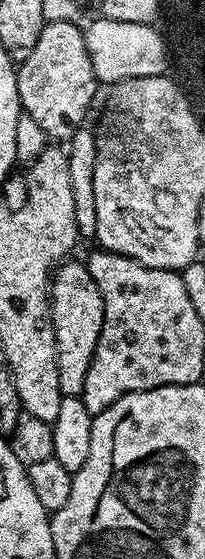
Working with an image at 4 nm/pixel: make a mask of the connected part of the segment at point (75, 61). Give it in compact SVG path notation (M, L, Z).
M70 21L45 23L42 33L38 33L38 45L34 45L30 57L26 57L19 63L16 80L23 114L34 117L35 124L42 129L42 133L48 135L49 140L67 141L77 127L87 120L84 118L92 107L92 98L96 95L96 87L98 88L98 80L94 73L94 65L90 65L90 53L86 49L81 24Z

